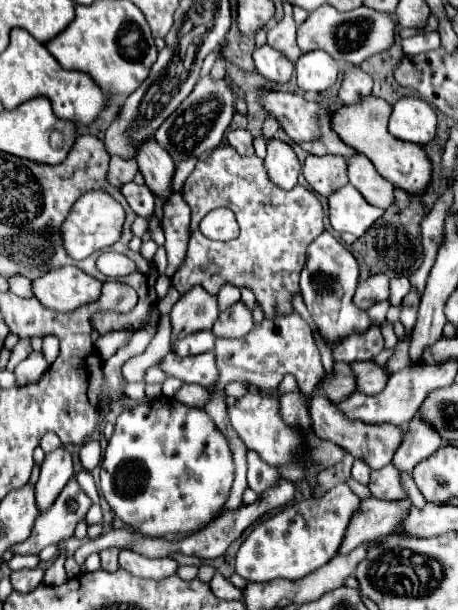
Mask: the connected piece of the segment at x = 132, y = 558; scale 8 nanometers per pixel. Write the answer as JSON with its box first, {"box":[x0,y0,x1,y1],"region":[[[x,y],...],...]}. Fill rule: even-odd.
{"box":[120,550,178,580],"region":[[[132,550],[120,552],[120,566],[130,574],[138,578],[148,578],[148,580],[164,580],[166,576],[174,576],[178,570],[178,562],[172,558],[150,560]]]}

